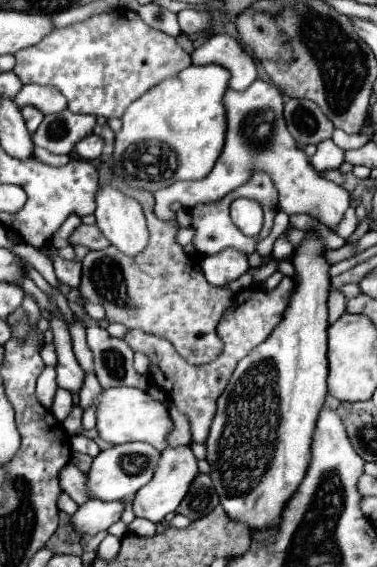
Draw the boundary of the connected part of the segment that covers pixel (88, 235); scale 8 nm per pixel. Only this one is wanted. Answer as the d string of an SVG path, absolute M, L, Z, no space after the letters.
M78 226L72 236L70 236L70 244L82 244L88 250L102 250L106 246L110 246L110 242L102 236L102 232L98 232L98 226Z

